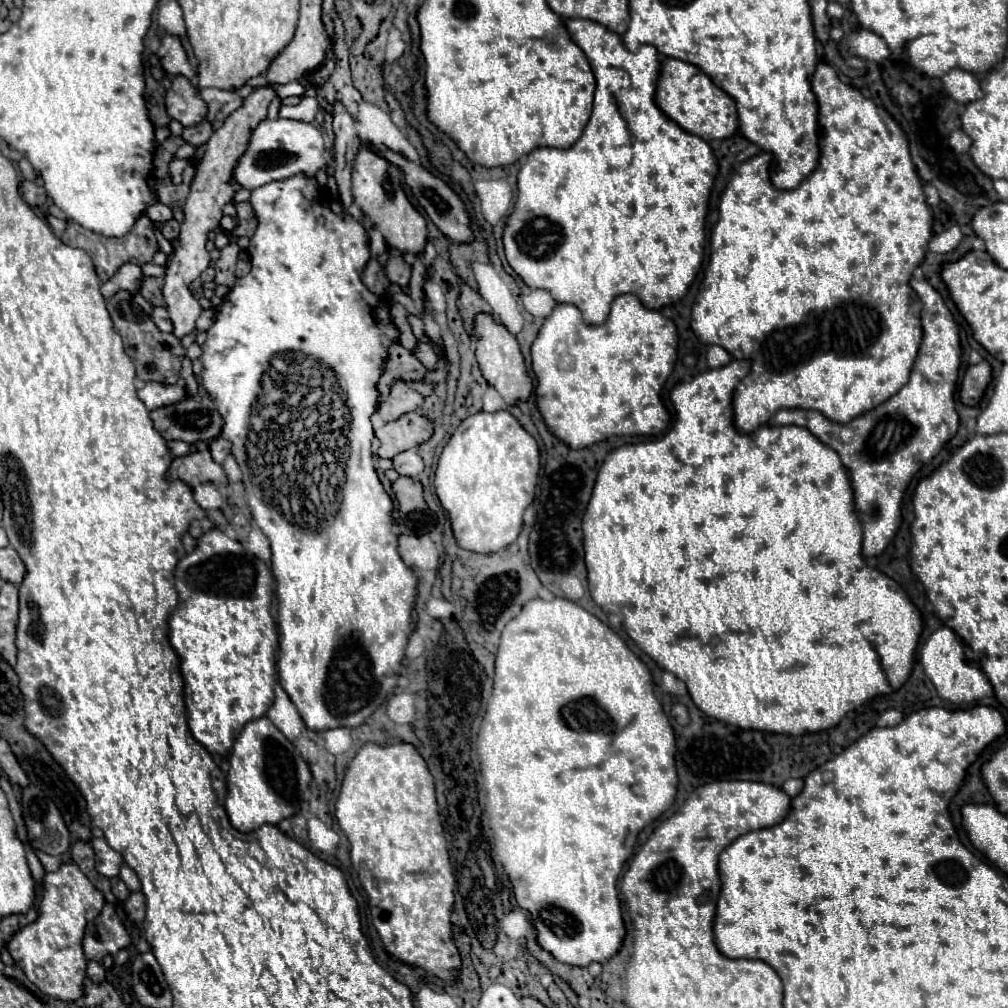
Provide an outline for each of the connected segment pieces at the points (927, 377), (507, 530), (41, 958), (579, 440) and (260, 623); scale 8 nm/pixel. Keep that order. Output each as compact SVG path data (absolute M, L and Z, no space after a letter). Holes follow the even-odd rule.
M910 279L910 287L922 301L922 343L910 373L910 381L894 397L884 401L880 407L874 407L866 415L856 417L848 425L834 423L818 411L804 409L782 409L768 421L772 427L804 427L840 455L844 467L850 471L854 507L864 529L864 557L880 555L892 541L900 525L900 501L906 485L918 473L918 469L926 465L958 431L958 413L954 409L954 393L960 367L958 327L938 291L934 291L926 281L916 279ZM846 431L852 433L850 439L842 437Z
M508 411L466 417L442 449L434 475L436 495L450 515L458 547L490 555L514 543L522 529L522 513L534 501L538 471L538 445Z
M66 861L58 867L58 871L54 873L44 873L44 881L42 881L42 895L40 895L40 917L22 927L20 931L16 931L12 935L12 939L8 941L6 949L12 955L12 959L16 961L18 967L22 967L22 971L26 973L26 977L48 997L56 997L56 999L64 999L64 1001L74 1001L82 995L82 981L86 977L86 957L82 953L82 935L84 935L84 927L88 921L92 921L104 907L104 895L88 881L88 877L78 869L78 865L74 861Z
M620 295L612 301L612 311L602 325L586 325L574 305L556 305L534 339L532 371L536 375L536 407L544 415L550 431L570 449L584 449L612 435L656 435L668 425L668 411L660 401L660 389L674 369L676 327L658 311L642 307L636 295Z
M210 529L202 537L198 537L196 539L196 549L190 555L182 557L178 561L178 565L176 565L176 569L178 569L178 573L174 573L174 577L178 579L178 585L176 585L178 607L168 619L168 629L170 629L170 645L176 651L176 655L180 657L180 673L184 677L186 719L188 719L190 731L192 731L192 735L194 735L194 739L198 743L202 743L210 753L218 753L218 755L226 757L230 753L230 749L232 749L234 739L238 737L240 729L244 727L244 723L248 723L250 719L262 717L268 711L268 707L272 705L272 699L274 699L274 683L276 683L276 679L274 679L274 671L276 671L274 669L274 665L276 665L276 661L274 661L274 645L278 643L278 637L276 637L276 625L274 625L274 621L270 617L270 611L268 611L268 603L270 603L270 587L268 587L268 583L272 581L272 575L270 575L268 567L264 565L264 561L256 559L242 543L226 537L220 529Z

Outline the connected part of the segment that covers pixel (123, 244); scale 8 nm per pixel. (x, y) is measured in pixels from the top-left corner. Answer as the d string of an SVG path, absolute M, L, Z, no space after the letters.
M140 215L140 219L136 219L132 231L128 231L128 235L124 237L104 237L104 235L96 235L94 231L84 231L78 225L72 225L72 221L68 221L68 229L62 235L62 241L74 247L82 247L88 255L92 255L94 267L96 267L96 275L100 277L100 281L108 281L122 263L148 263L152 261L152 255L158 251L158 243L154 237L154 229L152 229L152 221L146 215Z

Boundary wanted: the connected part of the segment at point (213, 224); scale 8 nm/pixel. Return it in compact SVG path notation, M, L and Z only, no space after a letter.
M258 87L254 93L250 93L244 99L244 105L240 109L236 109L232 115L228 115L224 125L218 131L214 131L212 137L208 139L208 143L204 145L206 147L204 157L196 167L196 175L192 179L190 191L188 191L188 197L186 197L186 203L184 203L184 221L180 225L178 247L174 249L172 255L168 255L164 287L162 287L166 309L168 309L170 321L174 325L172 333L178 339L182 339L184 335L188 335L188 333L192 333L196 329L194 323L196 323L196 317L202 313L202 307L200 307L198 299L194 297L190 285L200 277L200 273L210 263L210 253L206 249L208 233L214 231L220 225L222 207L228 201L234 199L236 191L240 191L240 185L236 181L232 181L232 171L236 169L236 163L240 161L240 157L248 149L252 127L256 127L266 117L268 103L274 97L276 97L276 93L272 89Z

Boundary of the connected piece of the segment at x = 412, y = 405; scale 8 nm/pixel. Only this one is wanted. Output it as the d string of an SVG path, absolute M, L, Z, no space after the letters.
M394 381L390 385L390 395L378 403L376 413L384 421L394 421L402 413L416 411L422 405L422 401L424 401L424 397L420 393L416 393L414 389L410 389L404 381Z

